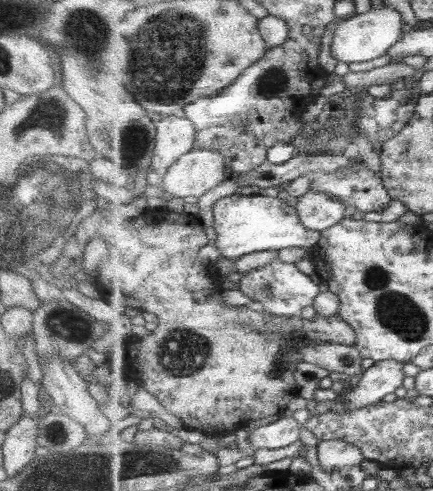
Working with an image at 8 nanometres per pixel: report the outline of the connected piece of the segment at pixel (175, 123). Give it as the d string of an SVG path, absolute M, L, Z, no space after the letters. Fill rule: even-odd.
M172 114L156 123L157 151L151 169L164 172L186 154L193 152L196 145L198 127L187 116L181 117Z

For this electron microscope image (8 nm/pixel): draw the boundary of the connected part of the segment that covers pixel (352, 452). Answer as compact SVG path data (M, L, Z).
M345 440L320 441L317 448L319 464L329 474L341 468L360 466L367 459L361 448Z

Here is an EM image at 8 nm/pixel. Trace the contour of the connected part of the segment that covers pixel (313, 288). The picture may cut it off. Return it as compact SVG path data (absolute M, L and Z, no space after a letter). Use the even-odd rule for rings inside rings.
M277 258L272 264L243 275L240 288L252 300L258 300L264 306L264 311L283 317L300 315L302 308L314 306L318 295L325 289L322 284L314 282L310 275L302 272L296 264L290 264Z

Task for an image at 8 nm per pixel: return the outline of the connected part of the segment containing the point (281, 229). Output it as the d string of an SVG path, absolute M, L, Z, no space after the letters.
M229 195L222 197L214 205L215 213L215 230L218 234L218 239L216 240L216 247L222 256L226 258L232 258L234 260L242 258L243 256L253 255L255 252L264 251L280 251L285 248L314 248L321 242L323 237L323 232L319 230L314 230L313 228L308 228L304 224L300 213L297 208L290 206L286 200L270 197L264 195Z

